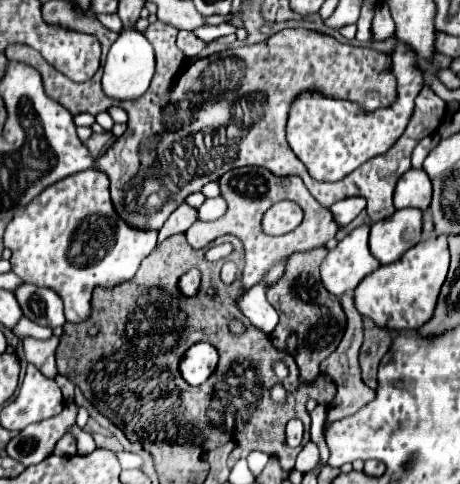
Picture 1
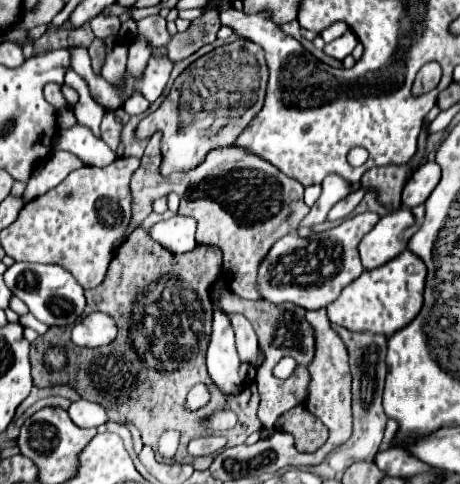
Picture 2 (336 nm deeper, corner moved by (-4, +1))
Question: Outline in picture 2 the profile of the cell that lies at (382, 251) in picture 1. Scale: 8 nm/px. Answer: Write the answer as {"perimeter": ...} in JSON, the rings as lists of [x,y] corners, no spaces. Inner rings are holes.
{"perimeter":[[[408,207],[384,215],[376,227],[360,241],[360,257],[364,269],[376,269],[406,251],[410,237],[418,231],[414,215]]]}

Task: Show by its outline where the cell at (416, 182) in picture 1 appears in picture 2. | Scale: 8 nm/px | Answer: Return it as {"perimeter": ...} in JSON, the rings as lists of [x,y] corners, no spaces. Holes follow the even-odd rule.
{"perimeter":[[[426,161],[420,165],[412,177],[408,179],[404,191],[402,191],[402,203],[404,207],[416,207],[422,205],[428,195],[434,191],[434,187],[440,181],[440,167],[436,161]]]}

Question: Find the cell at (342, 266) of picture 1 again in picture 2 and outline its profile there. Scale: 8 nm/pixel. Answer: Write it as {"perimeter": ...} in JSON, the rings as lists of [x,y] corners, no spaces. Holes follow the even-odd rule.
{"perimeter":[[[362,213],[342,221],[334,229],[312,233],[306,239],[296,233],[284,235],[272,245],[268,257],[264,257],[264,263],[260,263],[260,299],[272,301],[274,305],[294,303],[306,311],[316,311],[336,301],[340,291],[362,275],[364,267],[360,263],[358,243],[378,223],[378,219],[380,217],[376,213]]]}

